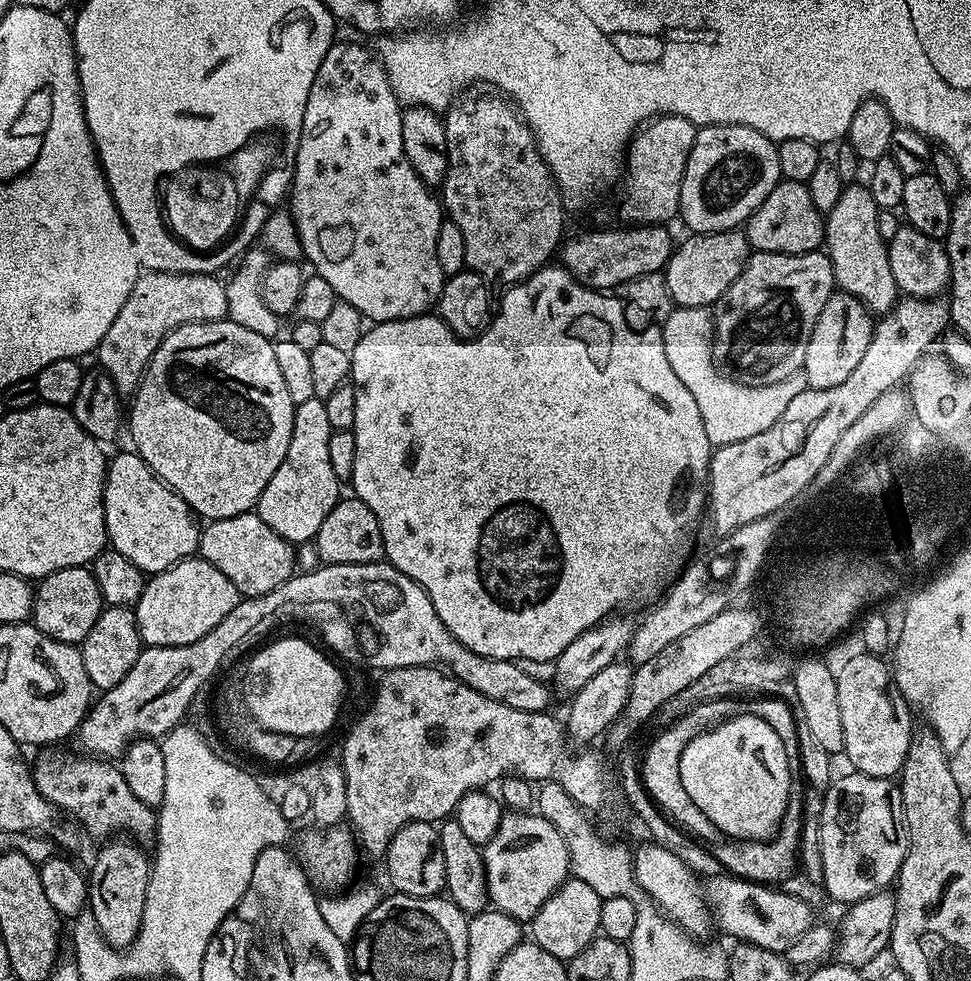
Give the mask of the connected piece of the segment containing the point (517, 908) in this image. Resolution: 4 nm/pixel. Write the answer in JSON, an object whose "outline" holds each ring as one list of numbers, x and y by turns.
{"outline":[[505,811,494,838,482,851,491,907,521,922,532,921,570,876,572,859,566,842,539,814]]}

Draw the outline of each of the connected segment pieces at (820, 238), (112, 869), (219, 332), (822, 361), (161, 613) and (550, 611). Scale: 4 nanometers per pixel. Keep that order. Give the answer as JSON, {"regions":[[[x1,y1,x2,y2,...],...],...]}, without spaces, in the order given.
{"regions":[[[781,179,780,183,766,194,762,206,746,222,748,243,755,251,774,254,806,254,815,252,824,244,825,217,813,200,807,184]],[[129,845,97,851,96,863,90,868,90,909,102,938,118,949,131,947,140,934,150,875,150,858,137,845]],[[227,318,205,324,183,324,181,328,174,329,158,346,154,358,148,364,148,371,144,373,142,382,131,400,130,411,126,416,126,432,132,435,131,447,136,455,141,456,148,463,150,470,163,484,168,485,190,505,197,517,208,522,234,518,238,514,255,509,262,490,266,490,266,482,274,478,278,466,282,466,282,458,286,458,286,450,290,446,290,434,294,430,294,414,297,405,286,390,286,382,282,379,282,373,274,355,273,341,262,334,254,334,254,330,246,330,246,326,238,326,238,322]],[[836,290,822,306,822,314,818,314,818,322,814,322,814,334,810,334,810,346,806,346,806,362,802,375,807,387,814,390,830,390,830,386,839,386,850,378,858,362,862,362,862,354,866,354,866,346,870,346,870,338,874,327,873,317,867,308,845,292]],[[189,558,178,562,165,572,157,572,145,583,144,593,134,605,136,625,140,631,140,639,145,645,161,648,162,646,186,646,190,642,198,642,234,606,242,599,234,582,222,574,209,560]],[[545,266,539,268,530,278,526,278,520,284,511,285,504,297,499,297,498,311,493,315,492,322,488,329,481,336,471,338,461,338,453,334,450,326,440,319,436,314,425,314,415,316,409,320,391,320,385,324,373,323,365,331,363,338,356,341,356,345,351,348,352,353,352,374,350,383,356,389,356,405,354,406,354,426,351,433,354,438,354,474,350,481,355,499,362,501,366,506,374,510,378,516,378,526,382,530,382,542,386,549,387,563,392,564,402,574,406,574,434,602,434,610,438,610,438,618,446,622,446,630,462,642,474,654,485,656,490,660,510,660,521,662,523,660,547,660,555,661,556,657,574,642,580,634,587,628,593,628,601,620,611,617,612,612,619,604,624,604,639,588,652,588,655,584,660,584,663,580,671,581,681,575,685,567,688,556,688,540,696,532,696,527,700,524,700,519,705,519,708,507,708,471,712,465,712,454,714,445,710,438,706,438,706,426,702,426,702,414,698,414,698,402,694,402,694,397,686,386,678,379,678,374,670,372,670,361,666,359,666,346,659,337,652,337,646,332,628,332,628,316,624,313,625,305,615,300,615,295,605,294,595,288,589,288,580,283,566,271,562,266]]]}

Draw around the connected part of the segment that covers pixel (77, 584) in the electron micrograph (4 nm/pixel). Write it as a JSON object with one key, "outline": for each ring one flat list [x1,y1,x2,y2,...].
{"outline":[[91,567,63,568,43,577,35,585,30,620,42,634,63,644,79,646,94,630,94,624,98,622,105,607,104,595,100,592,95,571]]}

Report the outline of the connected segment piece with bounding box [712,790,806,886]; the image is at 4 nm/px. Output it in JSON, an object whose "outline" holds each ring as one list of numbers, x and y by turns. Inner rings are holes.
{"outline":[[796,790,792,796,791,807,786,808,780,830,775,837,766,840,732,840,729,845,718,846,712,851,714,858,721,863,723,871,729,876,736,876,740,880,748,880,752,884,766,884,769,886,779,886,783,879,790,879,798,868,798,861,801,859,801,836,803,834,806,790]]}

